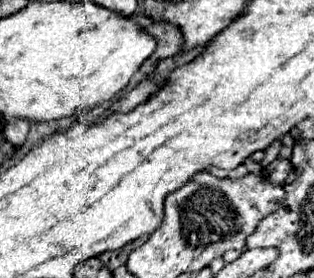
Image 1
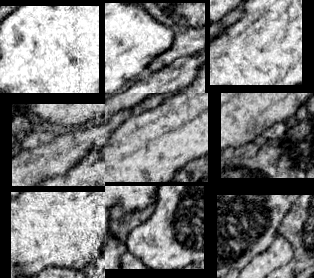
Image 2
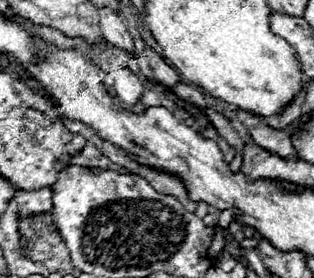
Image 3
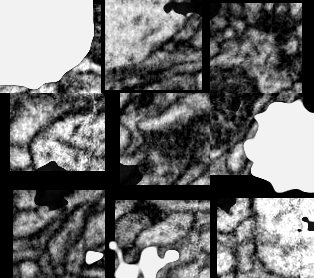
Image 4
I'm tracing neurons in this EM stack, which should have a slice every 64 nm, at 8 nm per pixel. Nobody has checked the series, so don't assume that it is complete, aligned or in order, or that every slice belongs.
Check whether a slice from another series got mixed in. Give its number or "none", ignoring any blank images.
none

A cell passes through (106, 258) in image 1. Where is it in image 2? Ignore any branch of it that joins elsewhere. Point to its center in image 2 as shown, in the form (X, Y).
(121, 223)

